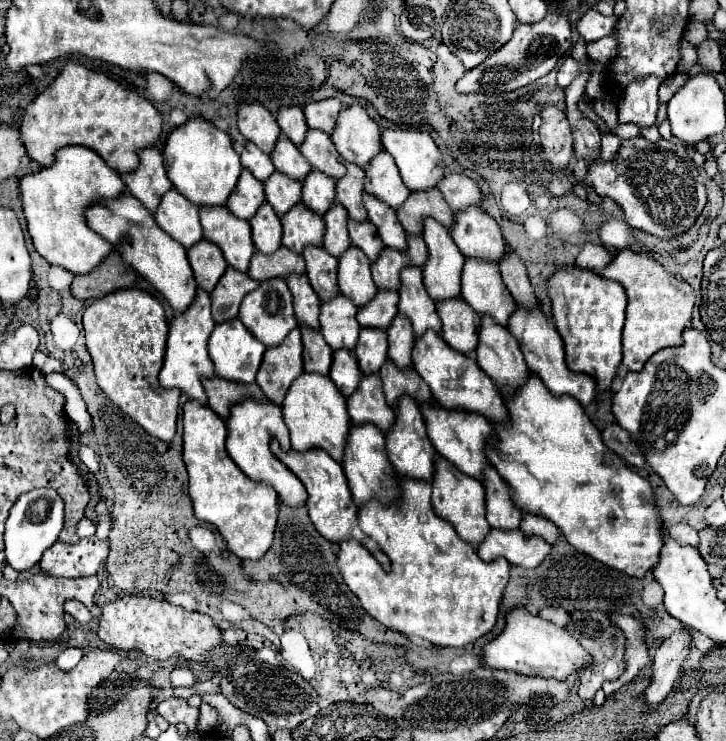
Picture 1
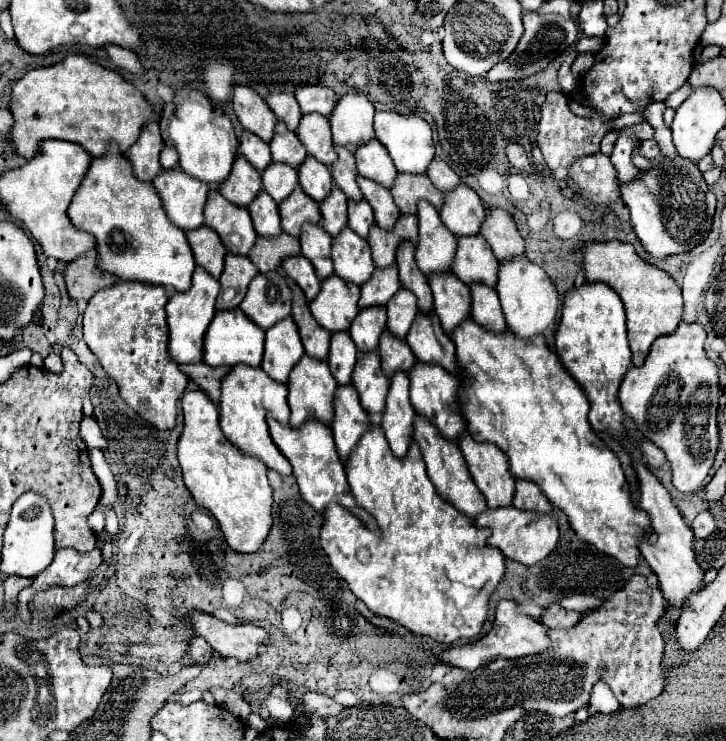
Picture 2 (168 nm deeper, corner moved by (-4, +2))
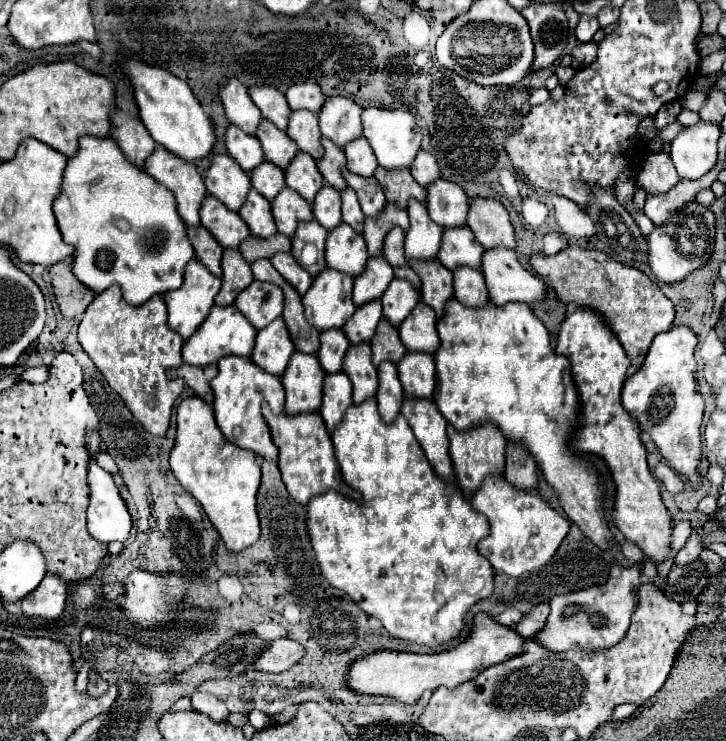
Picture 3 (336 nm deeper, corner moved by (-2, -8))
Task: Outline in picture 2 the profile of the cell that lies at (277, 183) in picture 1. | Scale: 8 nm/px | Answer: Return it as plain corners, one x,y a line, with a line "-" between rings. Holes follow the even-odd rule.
274,162
262,172
262,184
264,190
280,204
298,188
298,172
286,164

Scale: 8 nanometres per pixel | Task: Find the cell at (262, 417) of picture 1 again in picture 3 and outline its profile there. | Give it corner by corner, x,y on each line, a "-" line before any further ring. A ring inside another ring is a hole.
224,356
218,360
218,376
210,382
214,392
214,416
222,430
222,434
236,446
242,446
246,450
252,450
254,454
260,454
268,460
276,460
278,448
272,442
270,426
266,424
260,404
266,398
270,402
270,408
280,414
284,410
284,388
280,378
274,374
264,372
260,366
256,366
250,358
242,356

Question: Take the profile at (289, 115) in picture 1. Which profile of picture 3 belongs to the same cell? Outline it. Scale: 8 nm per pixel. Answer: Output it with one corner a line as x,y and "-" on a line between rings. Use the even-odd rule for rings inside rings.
250,86
248,94
254,100
254,104
260,108
264,118
274,122
280,130
286,130
290,108
288,108
286,96
282,92
278,92
272,86

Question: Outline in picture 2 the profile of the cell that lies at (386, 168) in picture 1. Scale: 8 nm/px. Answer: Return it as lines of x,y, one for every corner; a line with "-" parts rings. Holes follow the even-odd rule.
372,140
366,146
360,146
354,156
356,156
356,166
360,176
370,178
384,188
394,186
398,170
394,162
390,162
388,150
378,140

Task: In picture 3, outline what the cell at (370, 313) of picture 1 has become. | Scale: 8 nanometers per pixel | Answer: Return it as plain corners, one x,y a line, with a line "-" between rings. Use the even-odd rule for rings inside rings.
370,256
364,272
354,278
354,294
352,300
356,306
376,300
384,294
388,284
392,282
394,272
392,266
384,260
384,256

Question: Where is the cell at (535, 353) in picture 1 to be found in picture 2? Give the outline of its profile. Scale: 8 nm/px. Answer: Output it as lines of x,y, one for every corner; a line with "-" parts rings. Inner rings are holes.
510,258
510,262
500,262
496,292
502,302
506,324
518,338
532,340
536,336
542,336
546,342
550,342
550,336
556,330
558,294
554,284
540,266
532,264
528,258

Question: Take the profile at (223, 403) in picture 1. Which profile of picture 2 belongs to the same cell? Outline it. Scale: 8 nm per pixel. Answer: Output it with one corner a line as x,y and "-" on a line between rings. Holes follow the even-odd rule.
182,364
180,370
182,370
182,372
188,372
188,376
208,394
208,398
210,398
214,404
220,402
222,378
230,372
230,368
220,366
218,370
214,370
212,366
206,366
206,364

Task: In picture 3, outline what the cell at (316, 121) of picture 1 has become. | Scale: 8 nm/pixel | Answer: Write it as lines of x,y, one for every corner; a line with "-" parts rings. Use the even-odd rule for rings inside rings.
312,80
300,82
300,84
292,84
286,90
286,100
288,106
292,110
310,110
310,112
318,112
324,104
324,94
320,92
320,86

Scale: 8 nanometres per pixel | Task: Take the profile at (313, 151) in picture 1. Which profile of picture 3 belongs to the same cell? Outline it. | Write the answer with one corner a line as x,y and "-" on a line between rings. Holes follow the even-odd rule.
306,110
290,112
286,134
298,144
298,148
302,152
314,156
316,160
322,156
322,152
324,152
324,148
320,144
322,134
320,134
320,128
318,128
316,114
306,112

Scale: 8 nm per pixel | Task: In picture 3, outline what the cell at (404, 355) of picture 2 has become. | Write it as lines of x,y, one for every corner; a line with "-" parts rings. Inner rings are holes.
382,318
374,338
370,340
372,346
372,360
378,366
382,360
390,360
390,362
400,362
400,358
406,354
406,348
398,336
398,330
386,320

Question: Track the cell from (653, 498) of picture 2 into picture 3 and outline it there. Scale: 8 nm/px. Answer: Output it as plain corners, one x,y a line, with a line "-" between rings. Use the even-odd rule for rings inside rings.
578,308
570,314
560,328
556,354
570,360
572,380
580,394
580,424
570,438
570,446
576,452
600,456
616,484
616,500
612,518
618,530
634,544
642,548
656,564
668,556
672,522
666,506
660,498
660,484
652,476
646,462
646,448
640,442
638,420
622,406
622,386
626,382
626,370
630,360
622,350
606,322
592,310

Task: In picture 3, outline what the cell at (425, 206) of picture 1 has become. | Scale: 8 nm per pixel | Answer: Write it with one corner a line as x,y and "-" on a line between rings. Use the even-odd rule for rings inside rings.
376,168
374,178
382,184
386,200
398,208
406,208
410,198
416,198
420,202
426,200
426,190
416,184
408,168
398,168
398,170
386,170
386,168

